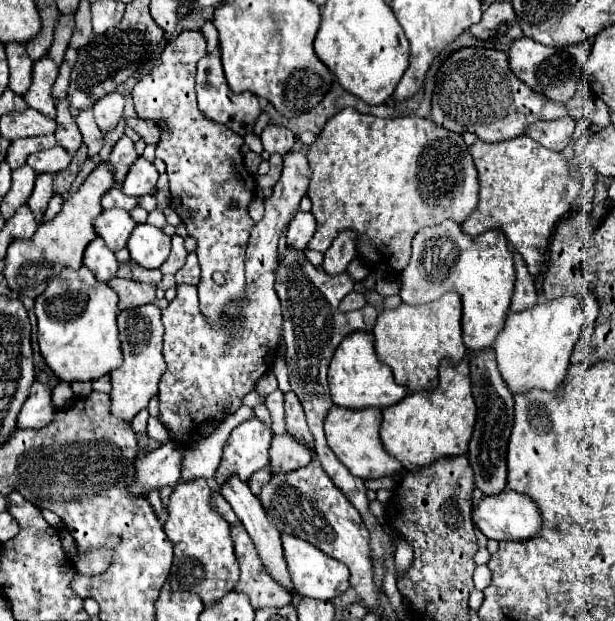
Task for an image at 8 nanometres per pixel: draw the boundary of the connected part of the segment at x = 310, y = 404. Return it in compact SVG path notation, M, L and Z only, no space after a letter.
M286 249L286 255L280 259L278 277L276 277L276 293L282 301L286 363L288 363L288 373L290 373L290 385L304 407L308 427L316 441L318 463L332 477L334 485L348 497L348 501L354 503L354 507L360 511L360 515L370 531L370 547L372 547L372 553L376 559L376 581L382 587L382 581L384 581L382 561L384 561L384 555L390 551L388 535L380 529L372 529L372 523L376 523L376 519L368 511L368 497L366 497L364 481L358 477L352 477L350 471L344 469L344 465L336 459L332 449L326 445L326 437L324 437L324 429L322 429L322 421L324 421L326 413L330 411L330 407L334 405L330 399L328 381L326 381L326 371L328 371L332 353L336 351L338 343L346 335L350 335L354 331L372 331L374 321L378 317L378 313L372 305L364 307L362 311L350 311L348 319L344 313L338 311L338 303L352 291L352 287L354 287L354 283L348 277L348 273L340 273L336 277L318 273L318 269L314 265L310 265L310 261L306 261L306 255L298 253L296 249Z

